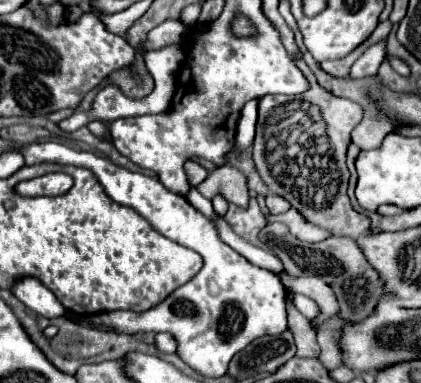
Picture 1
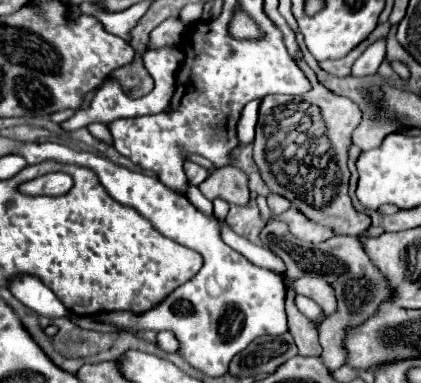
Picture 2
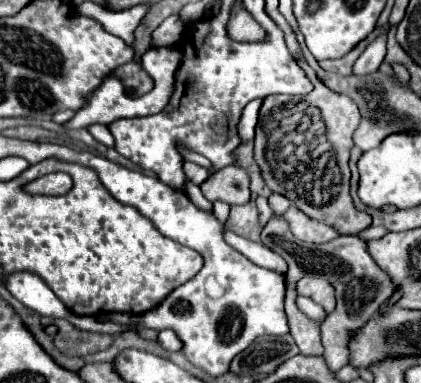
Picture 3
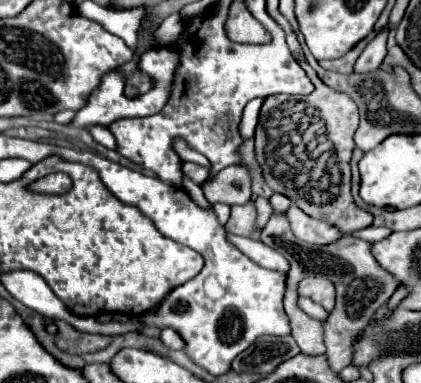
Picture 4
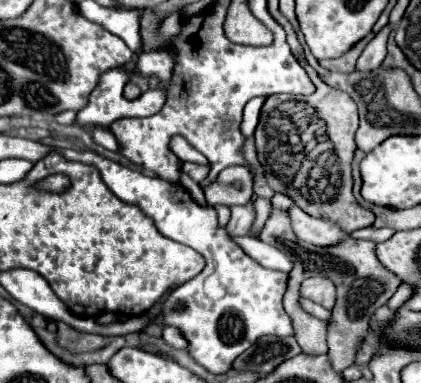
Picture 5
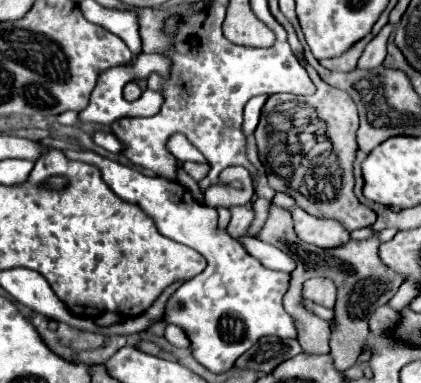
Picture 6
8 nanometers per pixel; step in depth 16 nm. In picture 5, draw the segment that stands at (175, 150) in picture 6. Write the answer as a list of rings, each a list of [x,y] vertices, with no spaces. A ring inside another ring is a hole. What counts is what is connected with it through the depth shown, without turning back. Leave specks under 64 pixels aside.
[[[174,138],[172,140],[172,144],[170,144],[172,148],[176,148],[174,150],[174,154],[182,160],[182,162],[196,162],[196,164],[210,164],[210,162],[206,162],[206,158],[200,154],[200,152],[196,152],[194,148],[190,148],[190,146],[186,146],[186,142],[184,142],[184,138]]]

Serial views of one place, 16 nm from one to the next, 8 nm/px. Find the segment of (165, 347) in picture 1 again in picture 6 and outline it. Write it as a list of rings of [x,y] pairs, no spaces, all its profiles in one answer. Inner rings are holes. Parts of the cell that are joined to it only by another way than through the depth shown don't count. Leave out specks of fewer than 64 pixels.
[[[172,324],[166,326],[166,330],[164,330],[164,338],[166,338],[172,346],[176,346],[176,348],[188,348],[188,346],[190,346],[186,334],[184,334],[178,326],[172,326]]]

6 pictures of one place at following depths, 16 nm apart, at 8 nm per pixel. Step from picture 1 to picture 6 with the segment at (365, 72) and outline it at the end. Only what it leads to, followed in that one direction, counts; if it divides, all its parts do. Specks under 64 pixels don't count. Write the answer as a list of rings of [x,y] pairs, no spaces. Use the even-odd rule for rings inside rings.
[[[386,24],[366,46],[366,50],[362,52],[360,60],[358,60],[358,66],[360,70],[372,70],[372,68],[378,68],[384,58],[386,58],[386,42],[388,42],[388,36],[392,32],[392,24]]]

